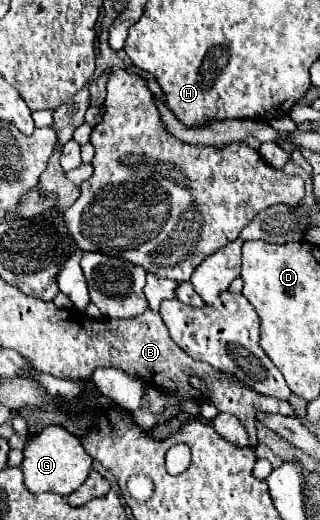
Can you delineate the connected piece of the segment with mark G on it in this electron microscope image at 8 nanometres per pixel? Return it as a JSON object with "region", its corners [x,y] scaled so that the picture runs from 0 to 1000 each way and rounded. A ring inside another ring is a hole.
{"region":[[[156,817],[125,837],[88,844],[75,860],[75,887],[69,887],[69,910],[75,910],[75,933],[94,948],[181,948],[194,956],[213,956],[231,948],[275,917],[288,879],[263,867],[244,840],[213,833],[200,821]]]}

